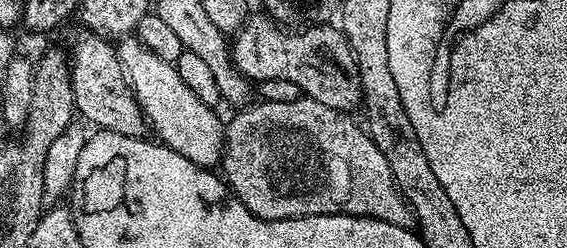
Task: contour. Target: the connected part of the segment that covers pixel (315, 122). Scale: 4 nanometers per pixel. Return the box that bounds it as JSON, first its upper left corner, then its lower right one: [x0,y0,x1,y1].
[219,97,414,228]

